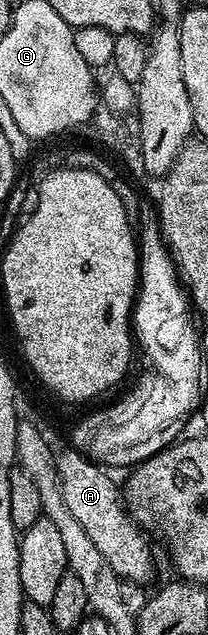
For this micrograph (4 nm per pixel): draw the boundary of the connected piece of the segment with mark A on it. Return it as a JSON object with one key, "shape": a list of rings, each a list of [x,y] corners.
{"shape":[[[66,448],[66,453],[58,452],[57,482],[61,484],[63,503],[67,503],[67,511],[75,515],[79,527],[87,531],[91,543],[103,554],[103,559],[111,563],[111,571],[121,578],[122,582],[148,586],[153,577],[153,553],[145,542],[146,534],[133,520],[124,500],[122,490],[108,477],[101,465],[76,451]]]}

